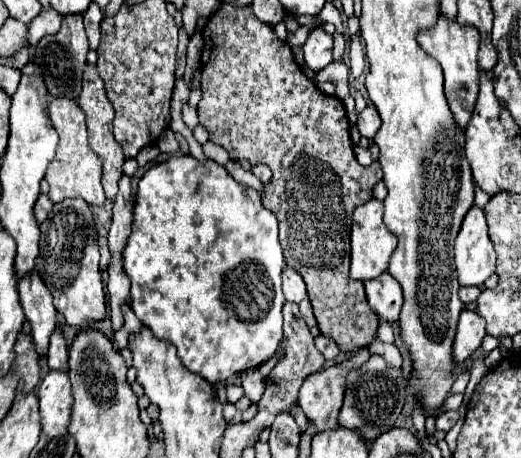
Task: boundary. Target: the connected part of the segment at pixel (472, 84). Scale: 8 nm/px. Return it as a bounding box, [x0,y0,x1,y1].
[417,18,479,130]

